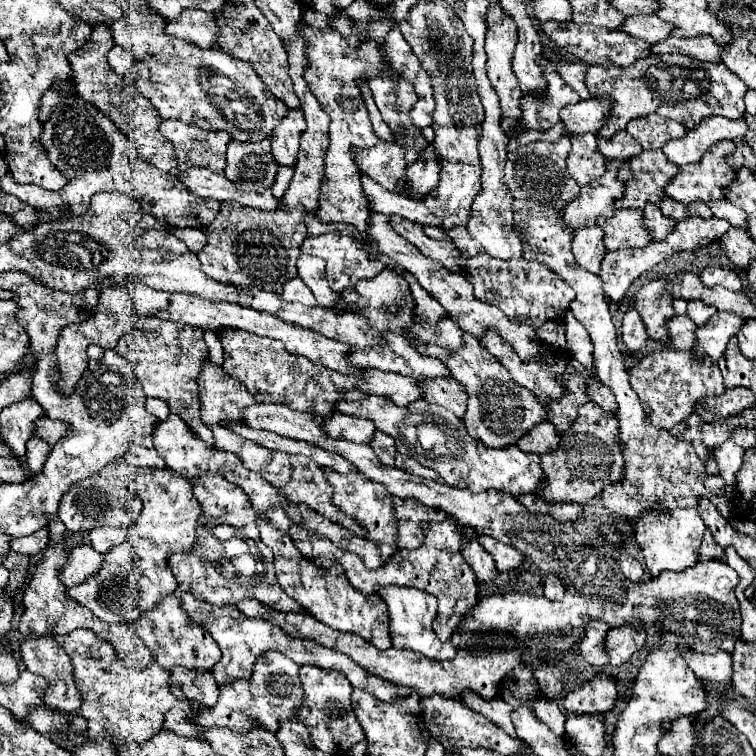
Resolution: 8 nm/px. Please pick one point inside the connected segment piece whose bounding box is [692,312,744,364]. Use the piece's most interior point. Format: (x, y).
(711, 340)

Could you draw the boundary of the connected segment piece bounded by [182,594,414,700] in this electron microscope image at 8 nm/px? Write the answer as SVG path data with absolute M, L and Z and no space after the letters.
M182 594L182 600L184 600L184 610L188 612L188 616L196 624L200 624L218 642L218 646L222 650L220 662L212 668L212 674L214 674L218 686L226 686L226 684L232 684L234 680L248 678L252 674L252 666L254 666L256 658L262 652L266 652L266 650L278 650L284 656L288 656L290 660L294 660L296 664L300 664L300 666L302 664L318 664L320 668L340 668L340 672L344 672L348 676L348 680L352 682L352 686L364 688L366 692L372 692L380 700L394 700L396 696L408 696L408 692L414 692L414 690L400 688L400 686L396 686L392 682L386 682L386 680L382 680L382 678L378 678L374 674L364 672L358 664L354 664L352 658L348 658L342 652L324 648L324 646L320 646L320 644L316 644L312 640L294 640L286 632L282 632L280 628L276 628L274 624L270 624L266 620L246 618L238 608L218 608L218 606L206 604L200 598L194 598L192 594Z

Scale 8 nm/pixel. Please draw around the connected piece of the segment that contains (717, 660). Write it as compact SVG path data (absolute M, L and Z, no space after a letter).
M679 647L680 656L688 666L700 676L702 680L708 680L720 688L730 688L732 678L732 664L728 652L716 652L716 654L698 654L698 652Z

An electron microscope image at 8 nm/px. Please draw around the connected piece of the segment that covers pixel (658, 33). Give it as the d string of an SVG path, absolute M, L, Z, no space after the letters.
M654 14L628 16L628 18L624 18L624 24L622 24L620 30L626 32L626 34L630 34L630 36L636 36L636 38L640 38L640 40L644 40L644 42L650 42L650 44L668 38L670 32L672 32L672 28L668 28L668 26L666 26L658 16L654 16Z

